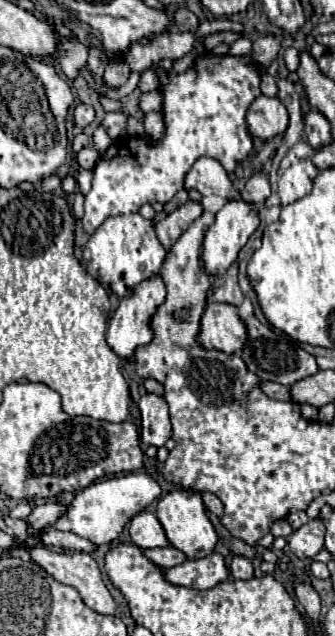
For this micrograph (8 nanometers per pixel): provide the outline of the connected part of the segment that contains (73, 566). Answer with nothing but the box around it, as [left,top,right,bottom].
[29,547,116,615]

